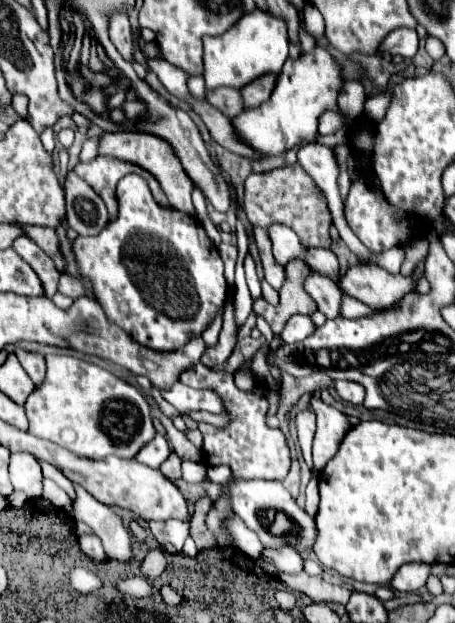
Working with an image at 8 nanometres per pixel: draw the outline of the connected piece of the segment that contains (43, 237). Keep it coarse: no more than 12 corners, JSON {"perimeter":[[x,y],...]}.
{"perimeter":[[25,226],[29,238],[45,250],[59,270],[65,260],[55,230],[43,226]]}

